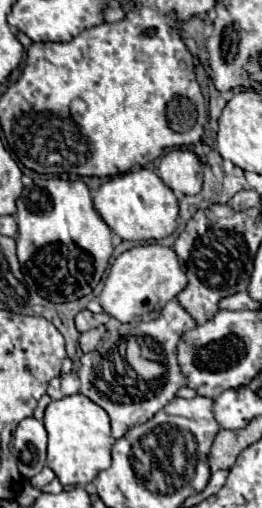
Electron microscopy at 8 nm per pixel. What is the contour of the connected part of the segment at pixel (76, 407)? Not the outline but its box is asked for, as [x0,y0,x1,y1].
[44,394,114,486]

